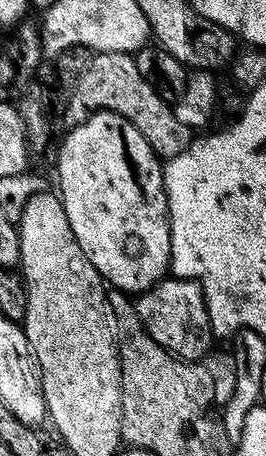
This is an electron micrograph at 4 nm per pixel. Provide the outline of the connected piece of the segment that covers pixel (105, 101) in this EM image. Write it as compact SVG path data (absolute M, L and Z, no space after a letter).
M102 51L93 54L84 72L78 77L78 85L68 98L68 104L62 116L65 128L71 129L88 120L89 115L98 111L115 111L146 137L146 141L161 160L173 159L191 145L194 138L193 128L178 121L173 111L173 104L168 103L138 73L135 58L126 51Z

